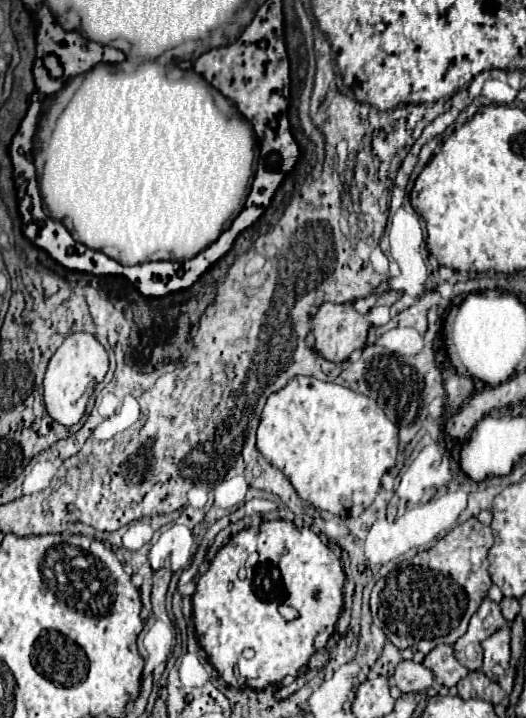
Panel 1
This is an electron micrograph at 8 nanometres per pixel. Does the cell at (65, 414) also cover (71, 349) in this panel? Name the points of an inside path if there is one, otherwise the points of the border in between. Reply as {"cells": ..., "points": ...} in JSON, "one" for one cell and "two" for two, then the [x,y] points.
{"cells":"one","points":[[67,398]]}

